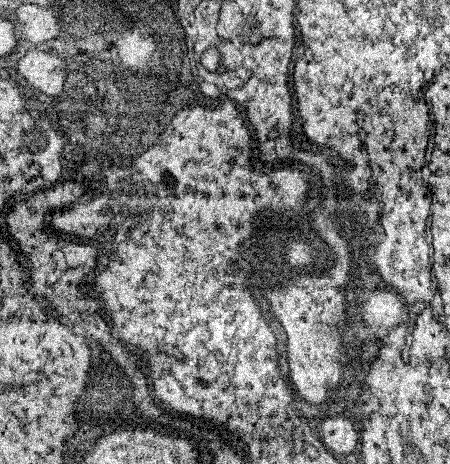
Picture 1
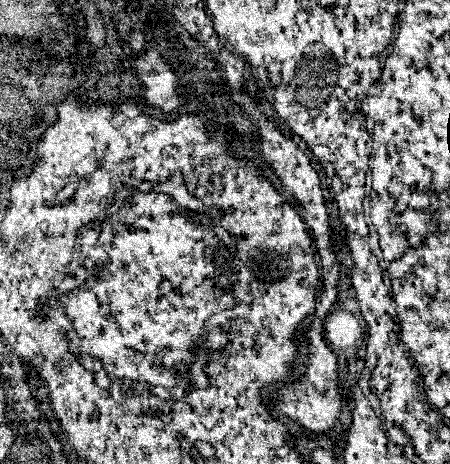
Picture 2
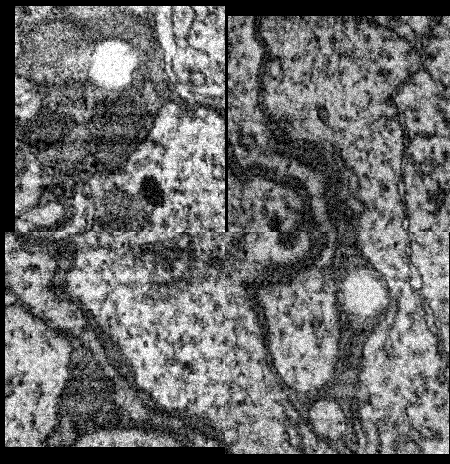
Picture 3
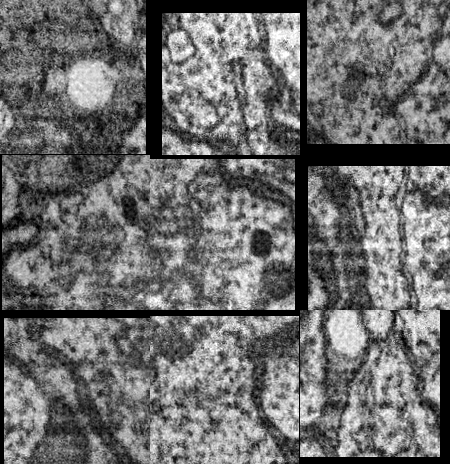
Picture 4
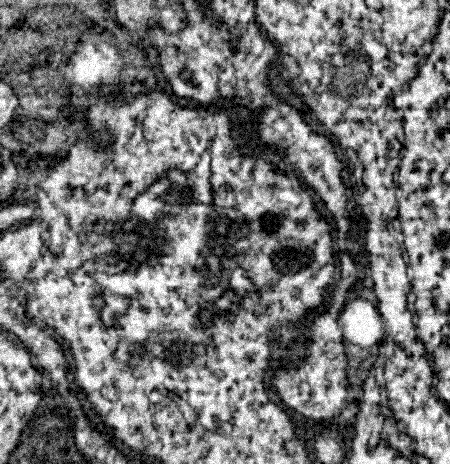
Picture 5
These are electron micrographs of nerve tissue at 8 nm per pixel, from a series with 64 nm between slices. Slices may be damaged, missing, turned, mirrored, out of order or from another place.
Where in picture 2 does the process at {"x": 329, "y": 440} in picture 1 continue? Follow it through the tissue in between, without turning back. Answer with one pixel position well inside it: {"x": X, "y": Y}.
{"x": 324, "y": 462}

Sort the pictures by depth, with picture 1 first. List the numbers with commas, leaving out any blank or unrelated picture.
1, 3, 4, 5, 2

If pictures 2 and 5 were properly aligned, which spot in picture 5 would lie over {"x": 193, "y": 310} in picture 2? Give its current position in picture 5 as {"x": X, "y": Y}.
{"x": 215, "y": 292}

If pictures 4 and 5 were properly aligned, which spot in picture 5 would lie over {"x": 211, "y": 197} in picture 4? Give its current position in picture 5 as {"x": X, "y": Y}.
{"x": 219, "y": 178}

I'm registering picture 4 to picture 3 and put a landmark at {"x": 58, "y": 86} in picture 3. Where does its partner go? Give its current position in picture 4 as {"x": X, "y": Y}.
{"x": 37, "y": 105}

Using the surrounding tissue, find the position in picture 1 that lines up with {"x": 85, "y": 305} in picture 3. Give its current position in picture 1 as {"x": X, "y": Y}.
{"x": 99, "y": 309}

